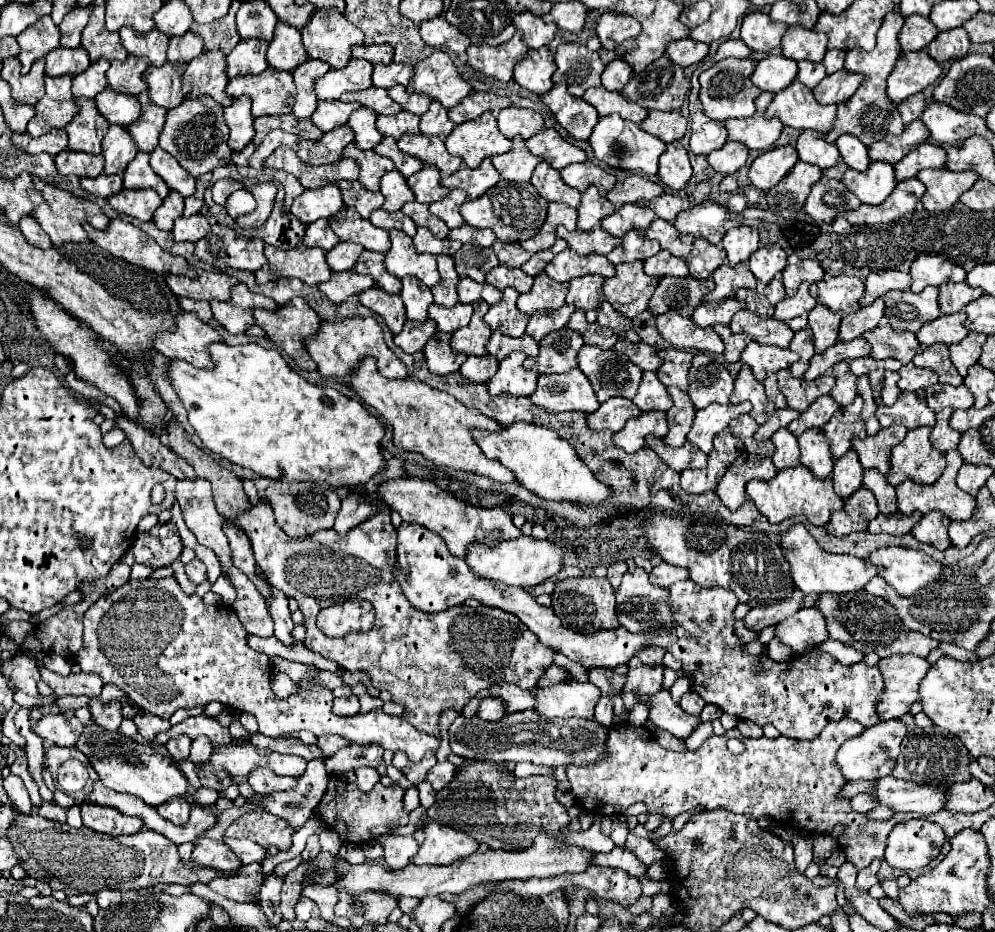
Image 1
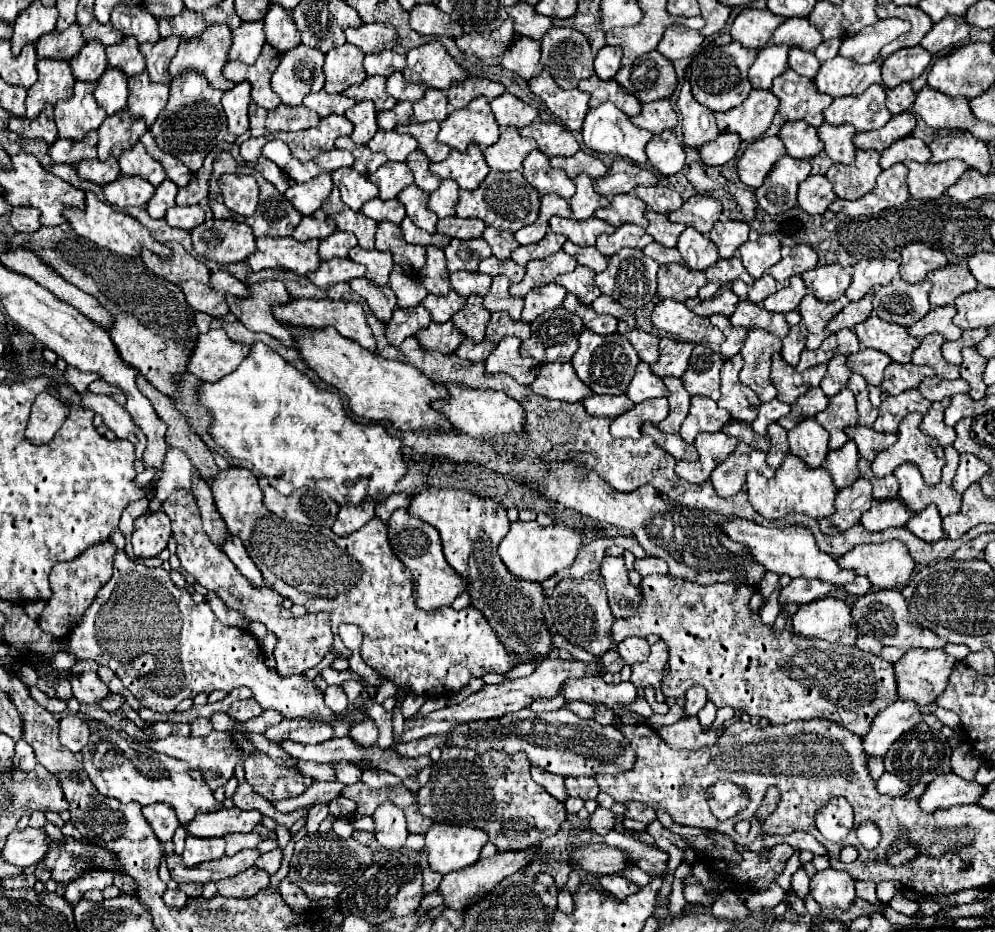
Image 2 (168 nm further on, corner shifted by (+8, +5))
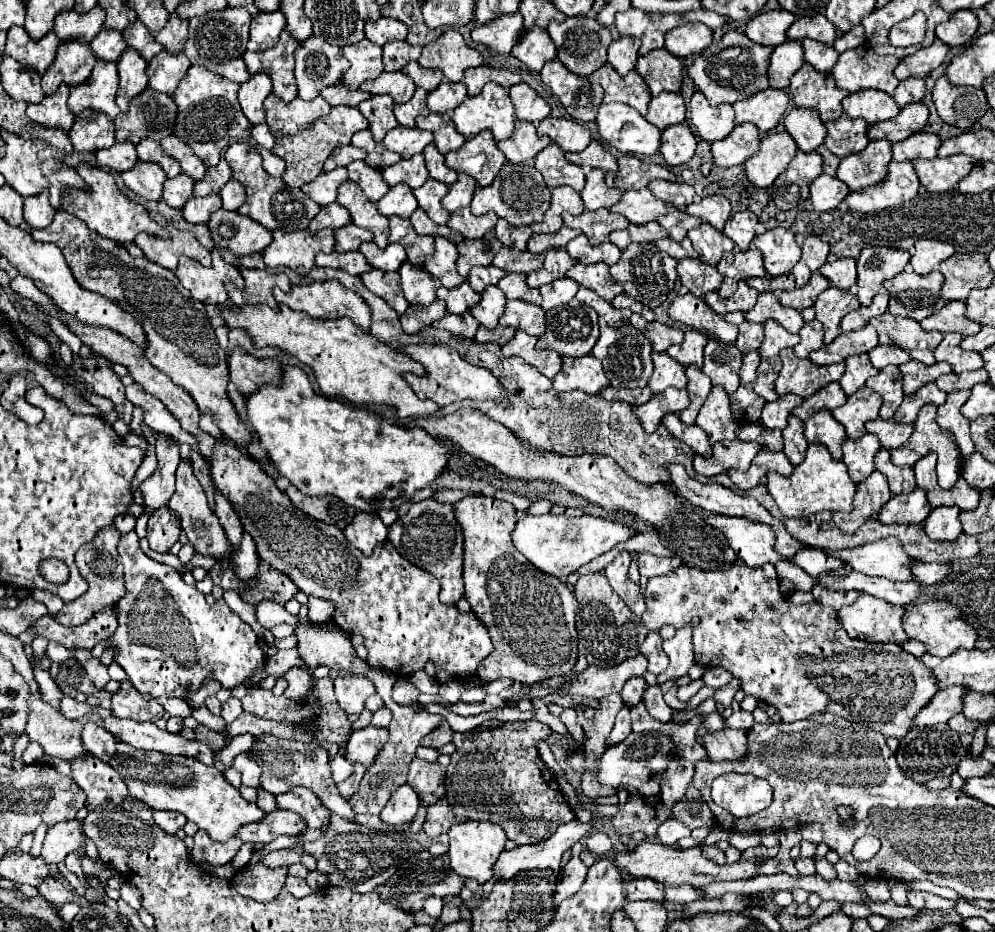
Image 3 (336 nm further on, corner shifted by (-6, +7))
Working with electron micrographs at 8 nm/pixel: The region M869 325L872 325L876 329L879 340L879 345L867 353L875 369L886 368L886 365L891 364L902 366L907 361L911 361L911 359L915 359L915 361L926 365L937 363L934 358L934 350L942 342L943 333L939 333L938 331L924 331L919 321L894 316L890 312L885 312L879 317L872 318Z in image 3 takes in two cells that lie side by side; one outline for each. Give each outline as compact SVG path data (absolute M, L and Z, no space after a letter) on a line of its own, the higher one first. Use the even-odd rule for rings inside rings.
M890 312L872 318L869 325L876 329L879 344L900 347L911 359L926 365L937 363L934 350L942 342L943 333L924 331L919 321L894 316Z
M879 344L872 351L868 352L867 355L872 366L877 370L886 368L886 365L902 366L907 361L911 361L909 353L894 345Z

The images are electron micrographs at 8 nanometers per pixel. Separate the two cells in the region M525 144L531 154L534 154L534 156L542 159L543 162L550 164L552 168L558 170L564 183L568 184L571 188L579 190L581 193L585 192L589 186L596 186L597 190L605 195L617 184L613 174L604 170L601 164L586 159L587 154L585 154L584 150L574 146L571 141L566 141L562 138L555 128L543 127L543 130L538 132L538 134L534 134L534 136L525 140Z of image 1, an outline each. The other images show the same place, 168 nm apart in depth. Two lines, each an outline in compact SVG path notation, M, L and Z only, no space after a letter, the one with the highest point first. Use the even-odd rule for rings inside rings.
M543 127L538 134L525 140L525 144L531 154L558 171L565 166L585 162L587 158L584 150L562 138L555 128Z
M586 159L585 162L565 166L559 174L564 183L581 193L589 186L596 186L597 190L605 195L614 188L617 181L613 174L603 168L601 164Z

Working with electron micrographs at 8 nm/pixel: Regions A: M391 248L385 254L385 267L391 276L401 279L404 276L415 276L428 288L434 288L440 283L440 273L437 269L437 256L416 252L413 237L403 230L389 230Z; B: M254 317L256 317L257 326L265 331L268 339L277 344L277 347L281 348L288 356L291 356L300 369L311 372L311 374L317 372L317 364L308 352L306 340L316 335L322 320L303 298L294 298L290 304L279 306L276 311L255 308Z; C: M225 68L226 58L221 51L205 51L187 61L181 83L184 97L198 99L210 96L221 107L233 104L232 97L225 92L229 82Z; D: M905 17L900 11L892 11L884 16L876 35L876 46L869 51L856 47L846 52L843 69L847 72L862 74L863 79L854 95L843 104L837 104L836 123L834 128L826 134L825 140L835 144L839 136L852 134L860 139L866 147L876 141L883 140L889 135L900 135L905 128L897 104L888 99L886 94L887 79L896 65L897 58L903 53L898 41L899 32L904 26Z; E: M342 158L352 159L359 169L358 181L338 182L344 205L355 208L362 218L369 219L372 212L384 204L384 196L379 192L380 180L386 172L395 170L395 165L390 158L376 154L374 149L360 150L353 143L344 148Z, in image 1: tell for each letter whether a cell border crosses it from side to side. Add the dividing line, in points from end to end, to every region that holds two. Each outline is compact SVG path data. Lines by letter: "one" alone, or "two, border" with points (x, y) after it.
A: one
B: one
C: one
D: one
E: two, border (357, 182), (372, 191), (378, 191)

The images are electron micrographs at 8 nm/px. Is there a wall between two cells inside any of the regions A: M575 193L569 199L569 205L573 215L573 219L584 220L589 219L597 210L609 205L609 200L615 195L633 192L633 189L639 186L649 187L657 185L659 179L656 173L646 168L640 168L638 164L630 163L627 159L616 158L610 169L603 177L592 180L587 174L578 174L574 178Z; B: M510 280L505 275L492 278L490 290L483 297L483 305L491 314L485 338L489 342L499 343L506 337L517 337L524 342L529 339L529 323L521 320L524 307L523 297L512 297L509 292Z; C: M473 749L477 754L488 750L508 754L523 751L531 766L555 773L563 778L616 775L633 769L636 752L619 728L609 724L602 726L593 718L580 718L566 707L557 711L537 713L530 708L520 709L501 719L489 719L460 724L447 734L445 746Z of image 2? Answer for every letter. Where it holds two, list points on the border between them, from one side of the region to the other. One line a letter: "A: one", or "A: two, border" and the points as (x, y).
A: two, border (593, 180), (592, 187), (600, 195), (606, 196), (609, 199)
B: two, border (490, 313), (503, 310), (511, 318), (520, 320)
C: one

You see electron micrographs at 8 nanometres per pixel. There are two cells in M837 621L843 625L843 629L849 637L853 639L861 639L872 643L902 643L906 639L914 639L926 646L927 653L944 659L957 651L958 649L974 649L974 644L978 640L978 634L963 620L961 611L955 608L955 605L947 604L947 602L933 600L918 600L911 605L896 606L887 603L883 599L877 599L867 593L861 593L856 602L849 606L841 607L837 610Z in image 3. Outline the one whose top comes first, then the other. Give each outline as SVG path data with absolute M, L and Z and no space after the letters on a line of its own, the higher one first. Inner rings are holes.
M860 592L860 596L854 604L841 607L840 610L837 610L837 621L842 623L843 629L853 639L861 639L872 643L892 642L899 644L909 639L902 628L901 617L903 617L904 613L905 606L892 605L883 599L877 599L877 597Z
M918 600L911 605L905 605L902 628L908 638L914 639L926 646L927 653L944 659L958 649L974 649L978 634L963 620L961 611L955 605L933 600Z

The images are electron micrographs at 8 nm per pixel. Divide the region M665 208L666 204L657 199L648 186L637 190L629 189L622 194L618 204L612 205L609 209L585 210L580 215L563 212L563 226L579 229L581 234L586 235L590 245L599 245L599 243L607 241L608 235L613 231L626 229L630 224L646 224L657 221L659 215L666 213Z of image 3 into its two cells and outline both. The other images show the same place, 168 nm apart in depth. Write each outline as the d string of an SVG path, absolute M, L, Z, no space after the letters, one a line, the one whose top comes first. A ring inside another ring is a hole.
M647 186L624 192L618 204L612 205L609 210L623 215L630 224L646 224L657 221L659 215L666 213L665 208L666 204L657 199Z
M597 209L597 211L583 211L580 215L572 215L563 212L563 226L579 229L586 235L590 245L599 245L608 240L608 235L613 231L628 228L630 221L614 213L609 209Z

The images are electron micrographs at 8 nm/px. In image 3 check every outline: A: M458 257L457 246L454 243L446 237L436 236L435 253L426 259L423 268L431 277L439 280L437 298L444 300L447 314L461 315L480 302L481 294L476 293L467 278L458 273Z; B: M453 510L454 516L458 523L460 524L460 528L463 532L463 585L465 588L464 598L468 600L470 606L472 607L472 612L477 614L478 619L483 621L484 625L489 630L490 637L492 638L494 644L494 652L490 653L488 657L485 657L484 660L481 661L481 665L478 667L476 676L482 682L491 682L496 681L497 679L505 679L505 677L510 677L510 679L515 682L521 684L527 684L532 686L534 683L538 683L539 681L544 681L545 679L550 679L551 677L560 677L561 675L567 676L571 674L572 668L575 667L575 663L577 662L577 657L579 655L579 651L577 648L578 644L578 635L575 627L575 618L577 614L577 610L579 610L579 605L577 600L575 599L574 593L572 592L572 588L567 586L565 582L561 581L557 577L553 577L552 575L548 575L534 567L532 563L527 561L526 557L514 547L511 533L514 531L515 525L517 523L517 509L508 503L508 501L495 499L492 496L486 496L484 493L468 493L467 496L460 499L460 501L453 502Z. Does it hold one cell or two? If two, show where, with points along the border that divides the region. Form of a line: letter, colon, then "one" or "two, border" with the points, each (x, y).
A: two, border (466, 280), (453, 288), (440, 285)
B: one

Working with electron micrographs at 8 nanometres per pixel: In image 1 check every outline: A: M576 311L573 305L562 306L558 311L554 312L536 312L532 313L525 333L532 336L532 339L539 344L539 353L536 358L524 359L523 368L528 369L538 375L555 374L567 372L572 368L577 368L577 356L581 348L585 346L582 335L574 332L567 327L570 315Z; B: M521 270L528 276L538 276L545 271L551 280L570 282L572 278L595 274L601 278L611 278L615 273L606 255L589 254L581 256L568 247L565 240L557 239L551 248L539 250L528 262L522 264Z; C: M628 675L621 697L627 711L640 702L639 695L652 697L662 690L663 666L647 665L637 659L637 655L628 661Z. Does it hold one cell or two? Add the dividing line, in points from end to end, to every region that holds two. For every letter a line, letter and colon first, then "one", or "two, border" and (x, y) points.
A: two, border (566, 327), (550, 331), (539, 345)
B: two, border (569, 247), (560, 251), (545, 266), (545, 270)
C: one

